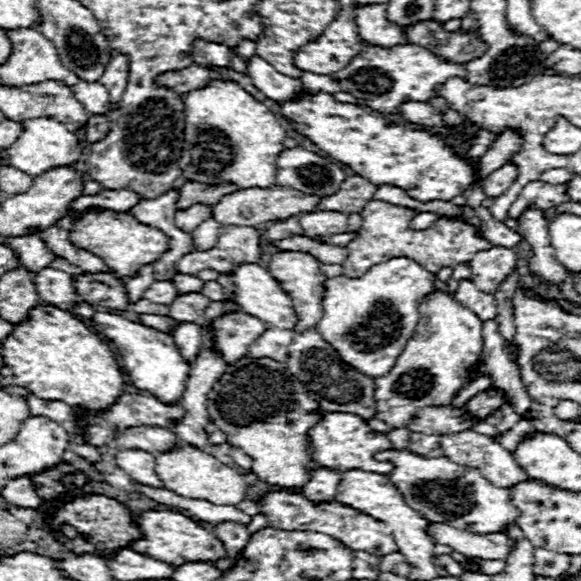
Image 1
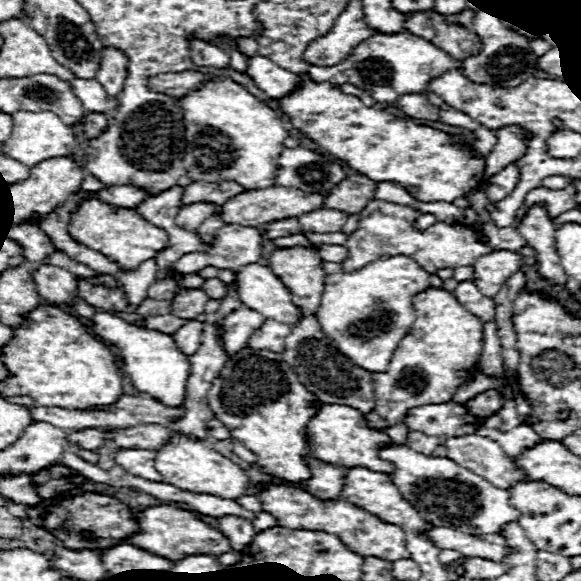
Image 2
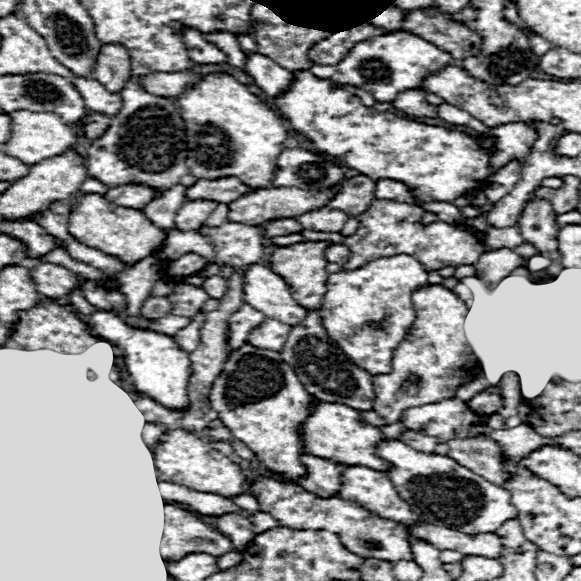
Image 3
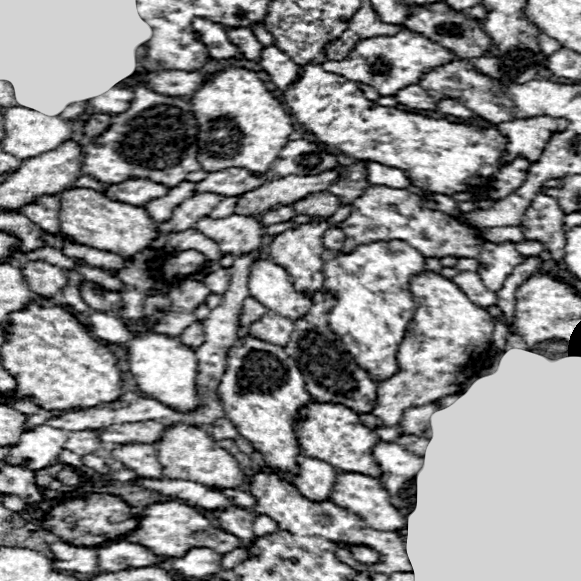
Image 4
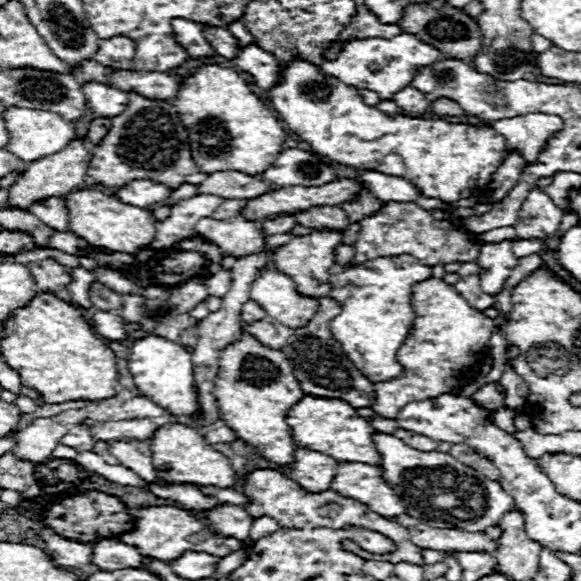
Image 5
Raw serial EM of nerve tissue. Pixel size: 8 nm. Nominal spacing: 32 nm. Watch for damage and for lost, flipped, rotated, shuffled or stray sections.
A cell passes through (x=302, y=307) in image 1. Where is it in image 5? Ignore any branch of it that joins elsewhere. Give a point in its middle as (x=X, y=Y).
(x=307, y=258)

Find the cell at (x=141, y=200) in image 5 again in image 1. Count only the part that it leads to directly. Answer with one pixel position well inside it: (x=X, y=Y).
(x=121, y=200)

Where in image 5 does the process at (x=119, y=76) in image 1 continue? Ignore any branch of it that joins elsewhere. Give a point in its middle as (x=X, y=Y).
(x=118, y=52)

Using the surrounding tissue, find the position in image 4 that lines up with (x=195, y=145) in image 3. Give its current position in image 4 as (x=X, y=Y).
(x=205, y=142)

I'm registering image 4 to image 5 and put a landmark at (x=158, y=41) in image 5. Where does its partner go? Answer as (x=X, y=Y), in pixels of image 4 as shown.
(x=177, y=39)

